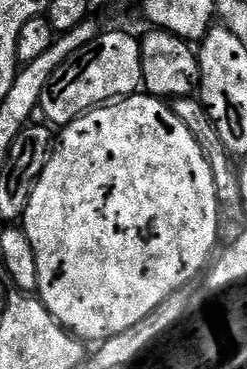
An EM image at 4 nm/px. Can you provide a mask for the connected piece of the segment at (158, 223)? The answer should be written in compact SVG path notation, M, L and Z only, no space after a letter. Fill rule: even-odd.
M139 91L132 97L123 97L81 113L72 123L61 126L59 133L62 134L59 137L57 134L56 144L50 150L50 158L46 160L44 171L32 187L32 195L28 199L28 207L22 216L20 228L28 235L32 251L36 251L38 300L44 303L46 310L69 333L86 343L101 343L128 331L146 315L151 315L152 311L164 303L164 299L168 299L178 288L189 286L193 277L207 268L215 252L214 244L218 241L220 210L216 199L216 183L212 179L212 167L208 167L208 159L204 159L200 143L192 139L192 131L188 131L188 127L184 127L184 123L176 119L173 108L161 97L152 97Z

